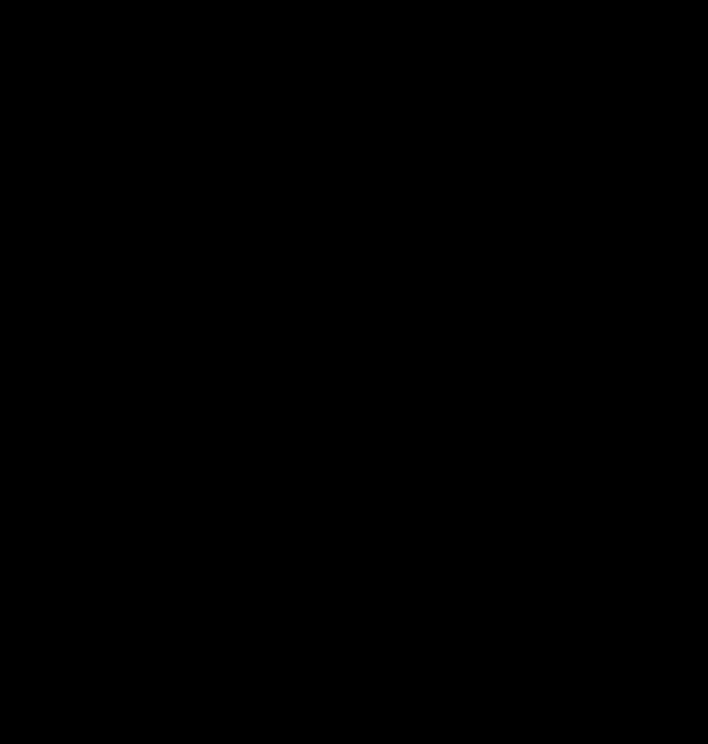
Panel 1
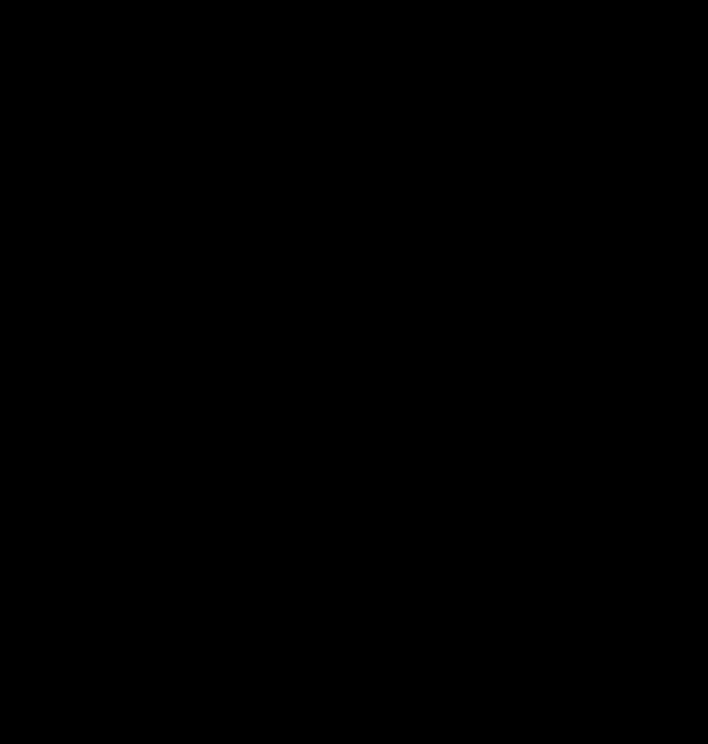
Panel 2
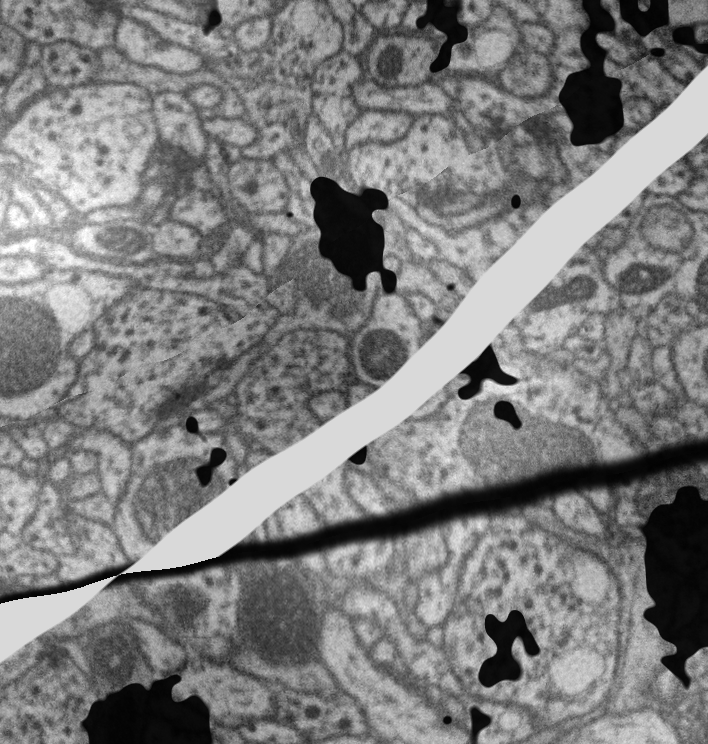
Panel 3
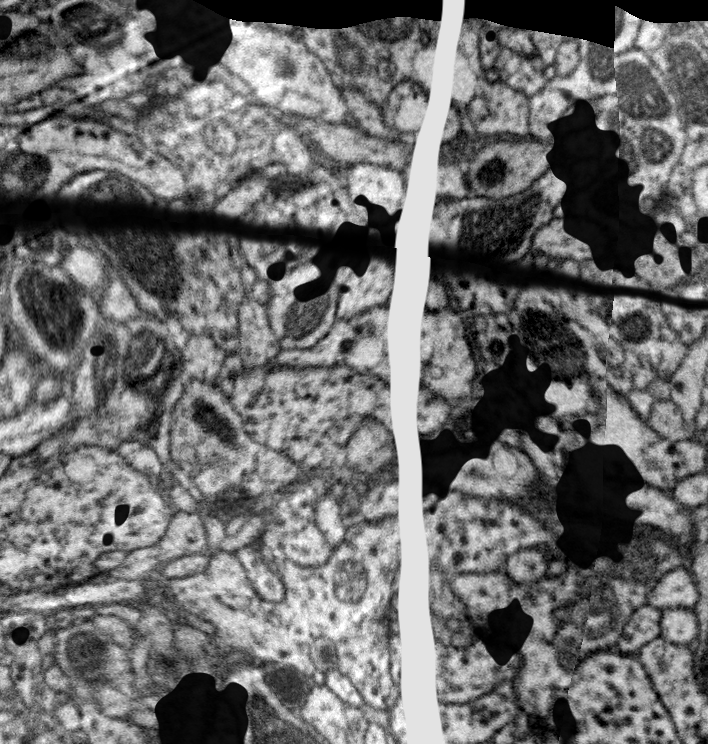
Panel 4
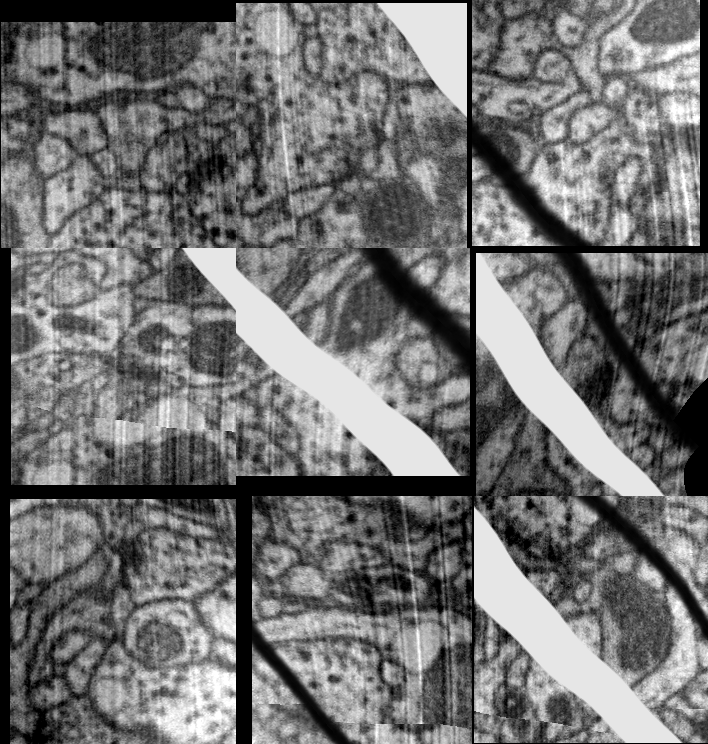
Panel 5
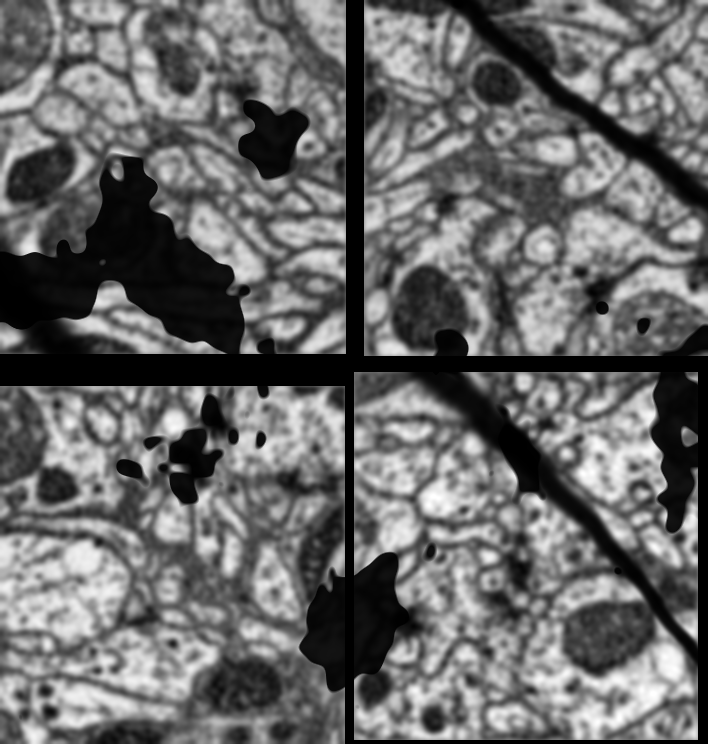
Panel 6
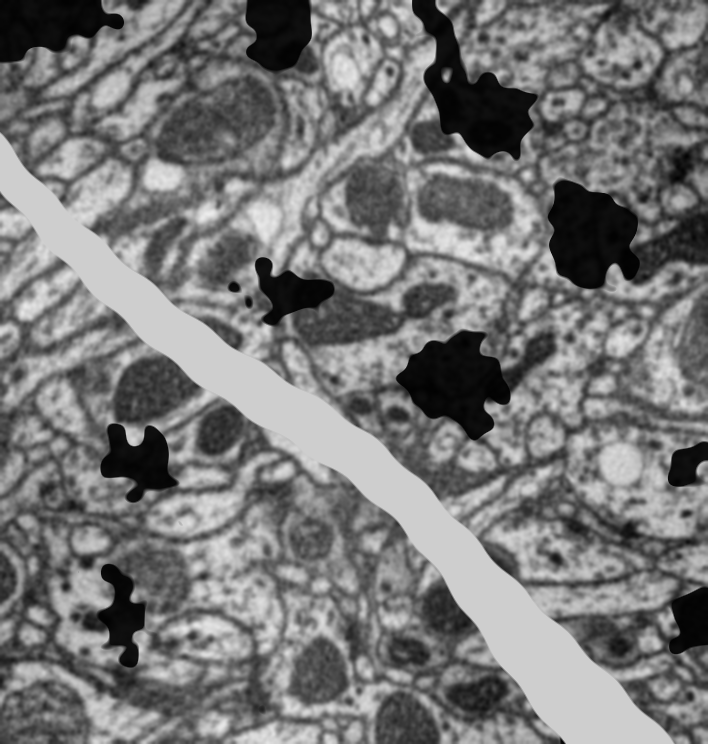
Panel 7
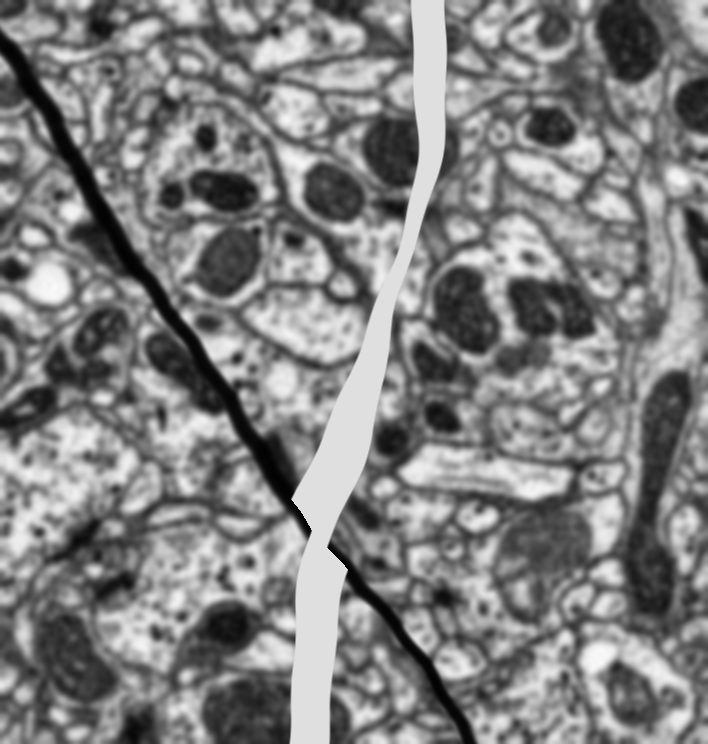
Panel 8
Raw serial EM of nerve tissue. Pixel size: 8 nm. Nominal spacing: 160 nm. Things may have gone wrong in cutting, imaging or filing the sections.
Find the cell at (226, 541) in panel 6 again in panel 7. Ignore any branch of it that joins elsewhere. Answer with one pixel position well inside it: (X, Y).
(476, 457)

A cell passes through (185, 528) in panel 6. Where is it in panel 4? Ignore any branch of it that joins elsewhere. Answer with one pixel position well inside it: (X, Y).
(185, 539)

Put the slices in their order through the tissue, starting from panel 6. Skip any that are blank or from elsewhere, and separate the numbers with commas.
6, 7, 8, 4, 5, 3

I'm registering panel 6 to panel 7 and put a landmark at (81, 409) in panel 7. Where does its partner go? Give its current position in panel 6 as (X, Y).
(585, 72)

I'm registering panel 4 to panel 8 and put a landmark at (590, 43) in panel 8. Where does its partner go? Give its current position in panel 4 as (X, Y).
(644, 75)

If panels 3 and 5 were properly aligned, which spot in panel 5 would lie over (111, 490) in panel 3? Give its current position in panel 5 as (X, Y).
(576, 320)

